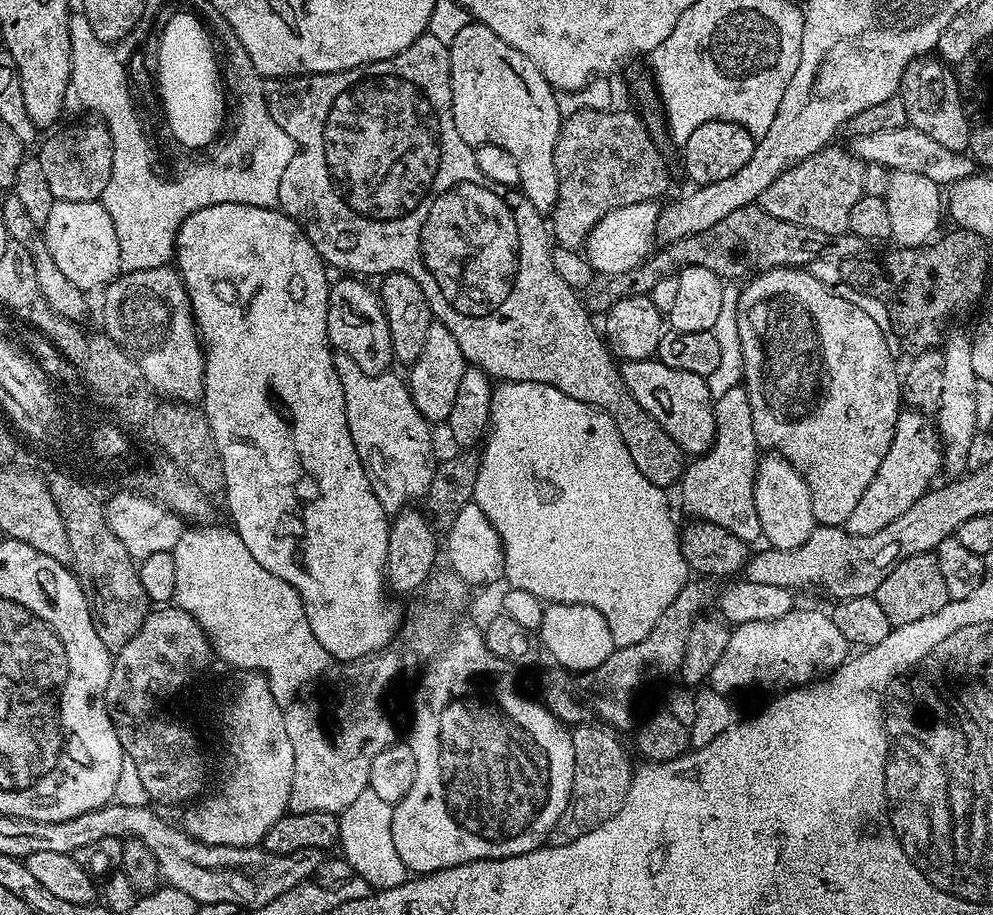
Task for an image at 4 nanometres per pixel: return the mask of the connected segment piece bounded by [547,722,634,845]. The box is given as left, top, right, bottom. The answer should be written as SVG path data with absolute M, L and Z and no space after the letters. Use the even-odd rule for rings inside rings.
M584 722L571 729L574 742L574 782L566 810L562 810L562 818L558 818L552 833L548 835L549 845L565 844L574 838L582 838L582 834L614 818L614 814L622 810L622 802L626 802L634 764L628 761L627 750L616 741L615 731L604 726L596 727L600 728L591 728L588 722Z

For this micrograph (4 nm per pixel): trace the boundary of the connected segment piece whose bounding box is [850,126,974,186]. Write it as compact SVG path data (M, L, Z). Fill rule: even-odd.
M911 126L857 136L851 143L853 143L852 146L850 145L851 154L864 164L881 164L889 170L922 174L941 186L956 184L973 175L974 172L974 161L971 155L946 150L946 146L941 146L939 142L934 142L934 138L922 134L922 130Z

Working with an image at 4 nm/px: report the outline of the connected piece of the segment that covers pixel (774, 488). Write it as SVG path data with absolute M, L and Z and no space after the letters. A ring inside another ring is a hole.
M778 454L765 455L756 468L754 506L758 510L758 522L762 522L763 539L768 539L767 543L778 550L794 550L802 546L818 526L806 482L798 470Z

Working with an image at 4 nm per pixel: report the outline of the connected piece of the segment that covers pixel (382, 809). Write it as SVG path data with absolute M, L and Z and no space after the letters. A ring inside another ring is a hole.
M366 787L340 814L341 830L338 844L339 847L342 846L341 853L344 859L350 862L353 873L360 876L375 891L393 889L394 886L404 884L410 876L394 847L393 810L392 804Z

